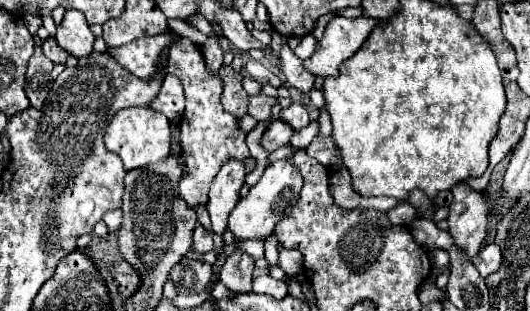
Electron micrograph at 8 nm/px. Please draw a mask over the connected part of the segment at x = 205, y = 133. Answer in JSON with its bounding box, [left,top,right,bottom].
[166,39,250,209]

